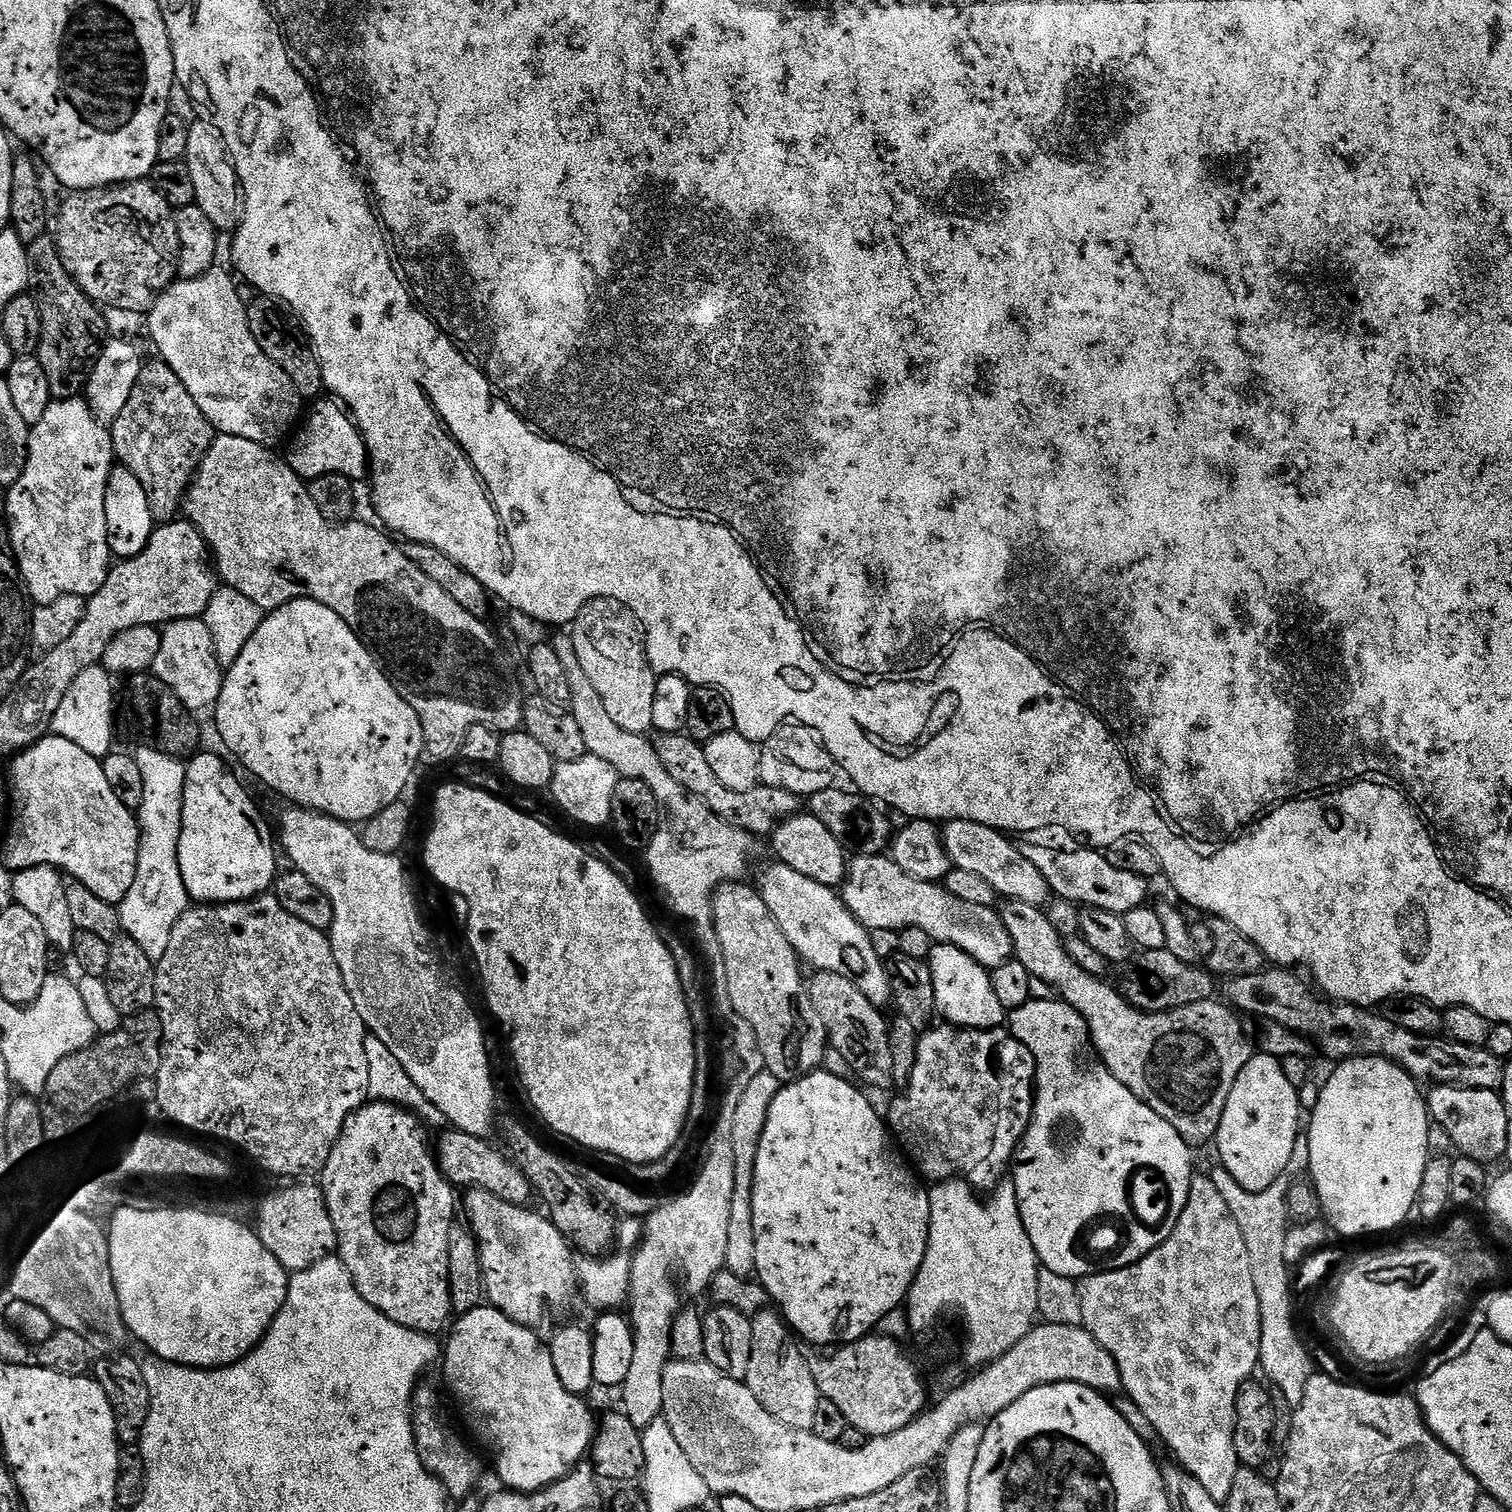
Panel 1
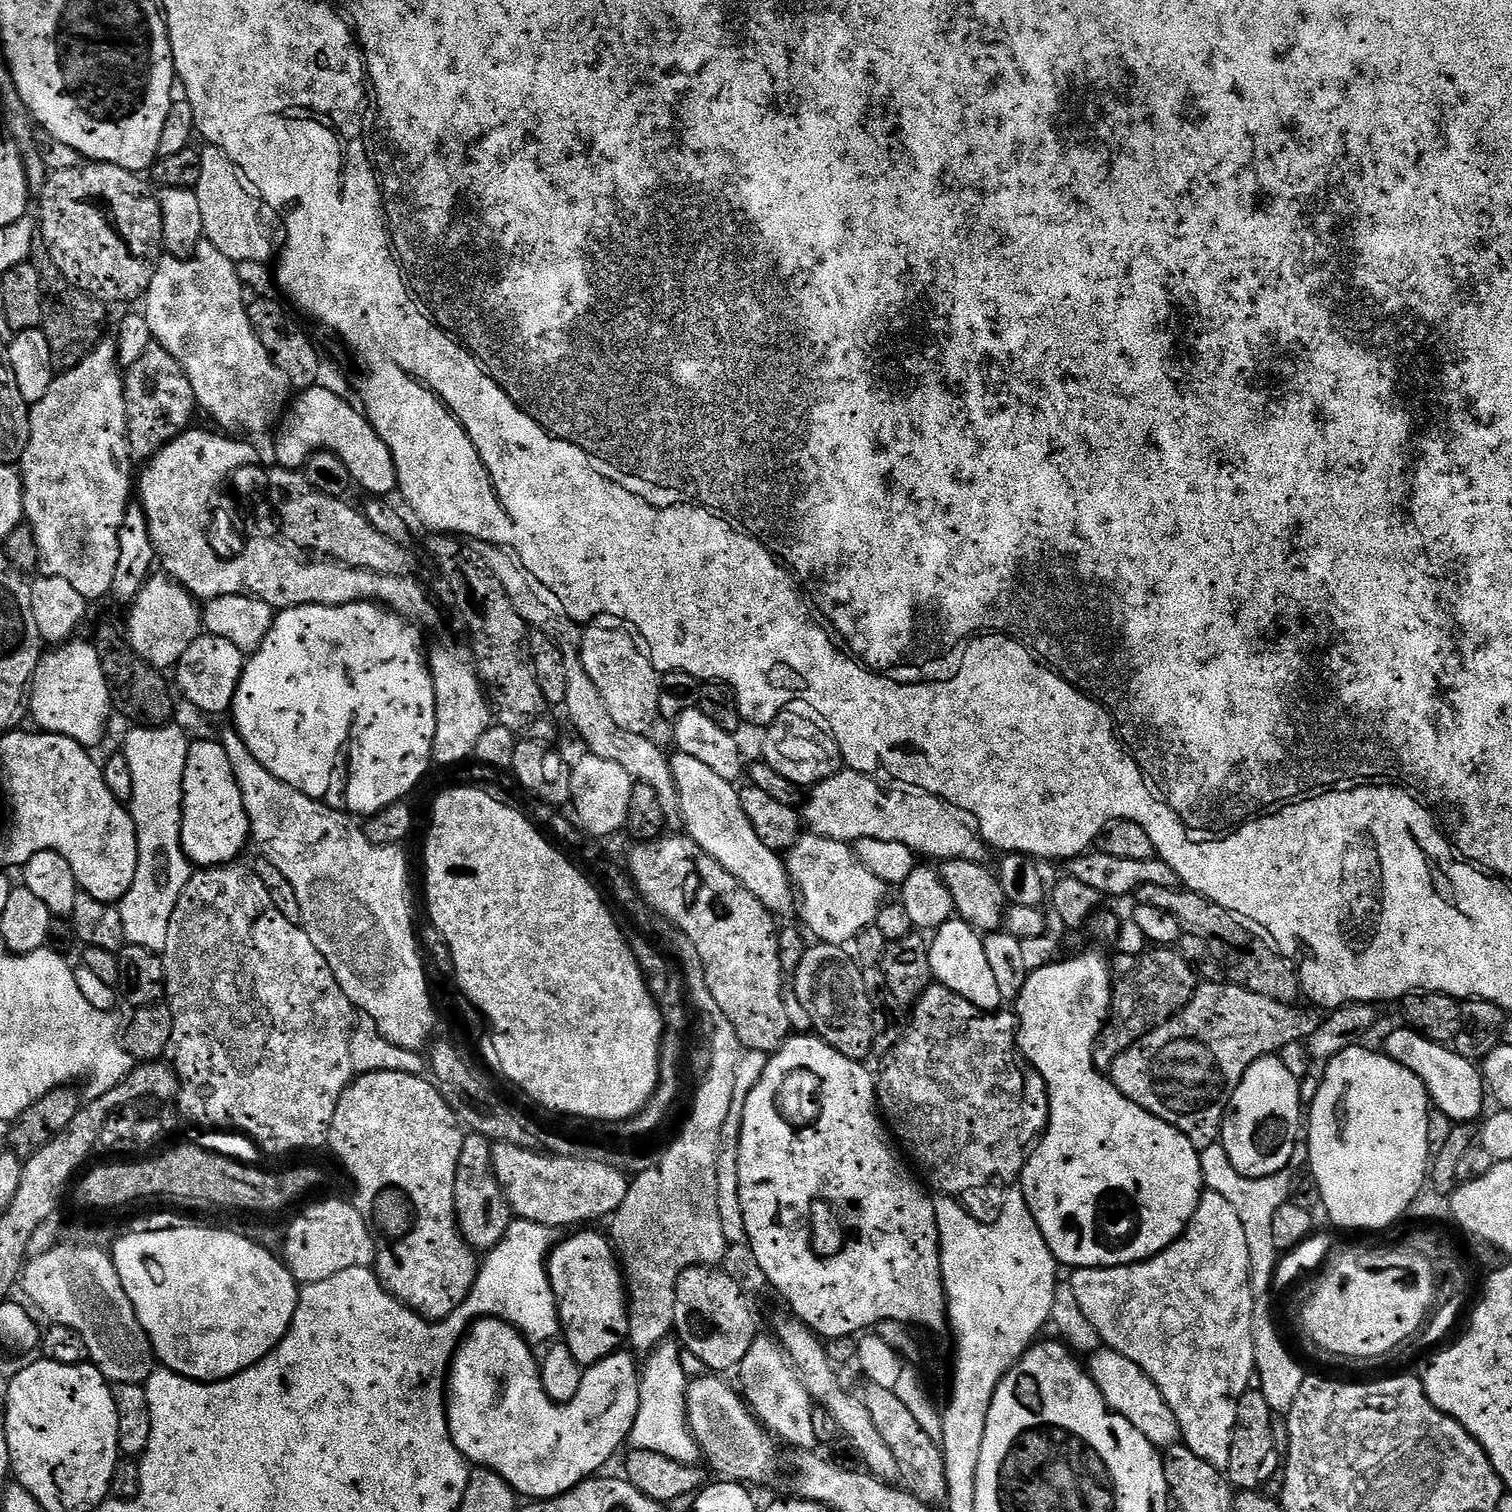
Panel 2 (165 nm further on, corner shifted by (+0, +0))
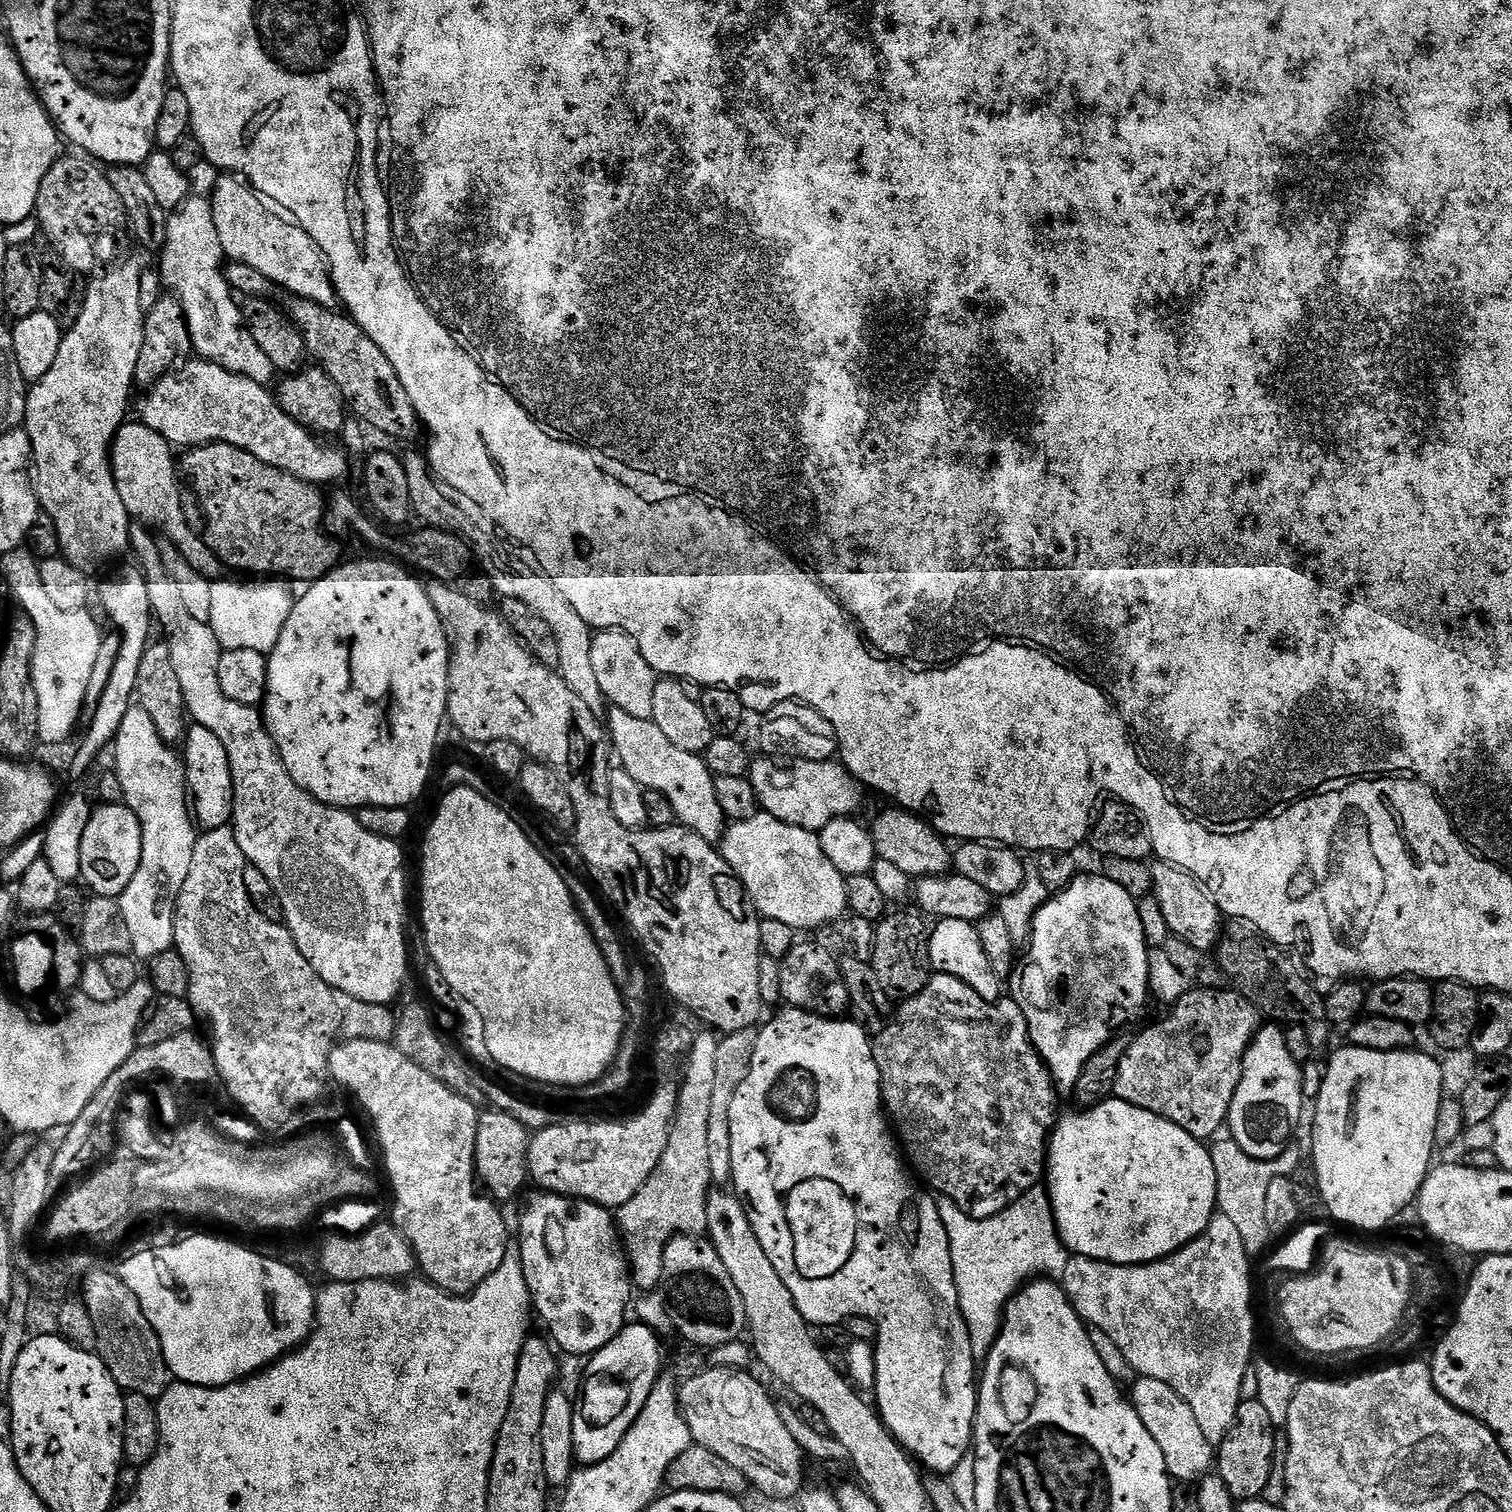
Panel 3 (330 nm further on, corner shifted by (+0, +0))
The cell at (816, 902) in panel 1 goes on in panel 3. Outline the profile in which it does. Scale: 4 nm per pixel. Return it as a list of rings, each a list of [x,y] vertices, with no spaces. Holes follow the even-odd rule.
[[[612,710],[606,716],[606,732],[610,737],[614,756],[619,767],[624,768],[634,782],[638,782],[649,793],[657,792],[664,796],[666,803],[672,807],[679,823],[696,832],[710,845],[723,840],[726,817],[722,806],[718,806],[716,777],[706,766],[703,755],[687,753],[681,747],[674,746],[665,734],[662,734],[655,722],[633,718],[619,710]]]

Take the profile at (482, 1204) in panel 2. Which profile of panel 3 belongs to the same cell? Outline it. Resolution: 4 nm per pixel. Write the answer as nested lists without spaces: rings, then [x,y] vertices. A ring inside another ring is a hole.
[[[497,1110],[480,1112],[478,1118],[478,1138],[474,1146],[476,1174],[483,1191],[497,1202],[512,1200],[529,1183],[528,1141],[529,1128],[510,1113]]]

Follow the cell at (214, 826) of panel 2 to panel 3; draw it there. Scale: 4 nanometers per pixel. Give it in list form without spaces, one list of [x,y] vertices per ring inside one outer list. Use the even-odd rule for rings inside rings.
[[[193,723],[185,731],[183,748],[184,779],[190,793],[195,823],[204,830],[225,827],[232,818],[234,798],[234,782],[230,774],[230,758],[226,758],[226,749],[212,731],[206,730],[206,726],[198,723]]]

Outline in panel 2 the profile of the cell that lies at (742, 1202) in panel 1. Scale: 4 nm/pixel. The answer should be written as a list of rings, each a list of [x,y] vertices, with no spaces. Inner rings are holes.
[[[745,1051],[740,1057],[736,1082],[734,1084],[734,1102],[730,1102],[730,1115],[726,1117],[726,1126],[722,1128],[720,1153],[718,1154],[718,1215],[722,1221],[722,1234],[726,1234],[729,1246],[743,1245],[748,1239],[746,1234],[746,1217],[742,1214],[742,1194],[738,1186],[738,1156],[740,1150],[740,1135],[742,1134],[743,1114],[746,1100],[750,1092],[758,1086],[766,1066],[769,1053]]]

